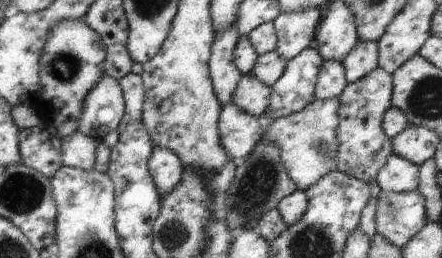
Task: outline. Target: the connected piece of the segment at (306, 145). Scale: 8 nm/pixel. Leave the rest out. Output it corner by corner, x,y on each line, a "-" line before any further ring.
315,99
297,113
264,124
261,143
271,141
279,147
287,175
297,185
297,191
307,191
327,173
337,171
337,126
339,125
339,99

